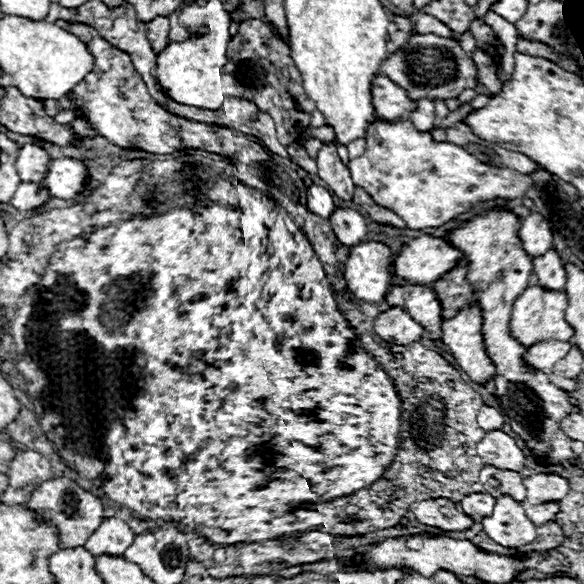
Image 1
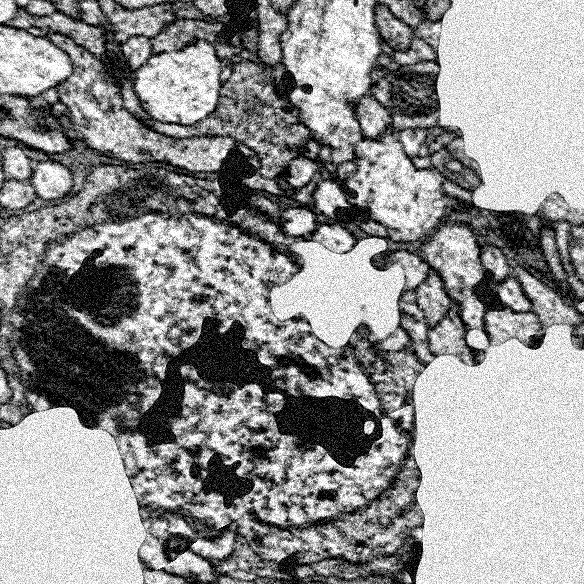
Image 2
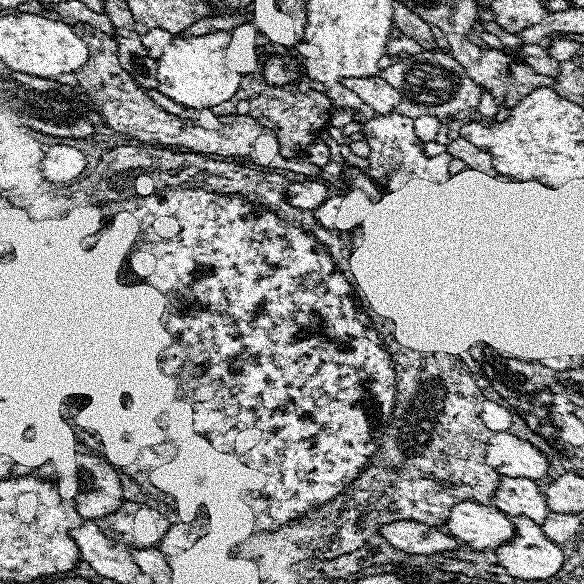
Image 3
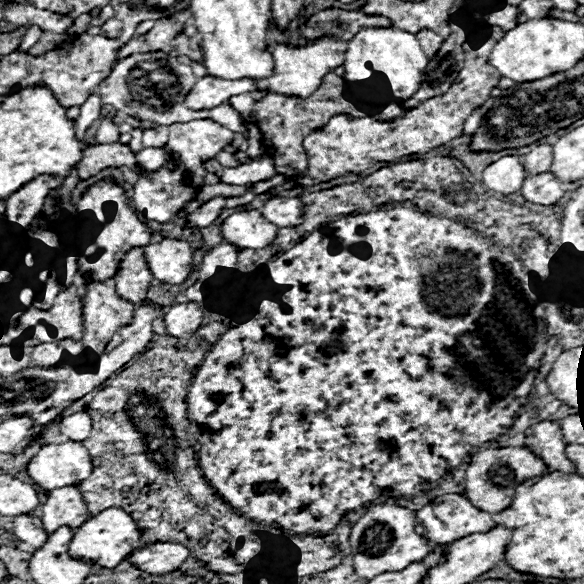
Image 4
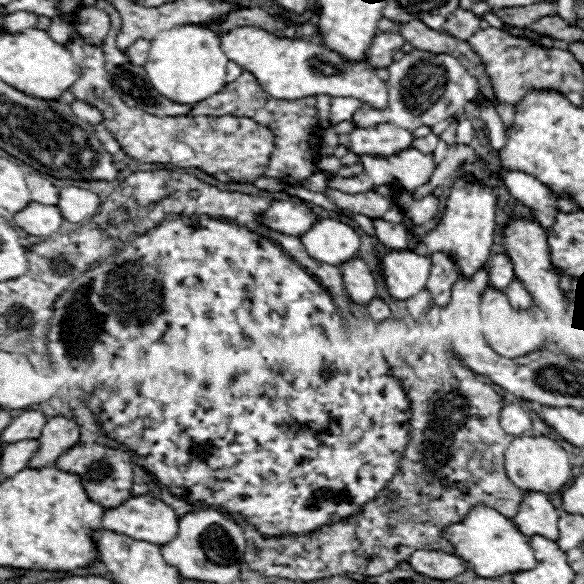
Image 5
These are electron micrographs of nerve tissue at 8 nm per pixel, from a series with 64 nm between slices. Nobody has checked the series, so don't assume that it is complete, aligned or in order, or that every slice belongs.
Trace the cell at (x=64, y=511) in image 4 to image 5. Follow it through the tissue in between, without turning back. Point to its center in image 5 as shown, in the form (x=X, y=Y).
(x=536, y=516)

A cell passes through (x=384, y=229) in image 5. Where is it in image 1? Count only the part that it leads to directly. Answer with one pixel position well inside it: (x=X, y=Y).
(x=330, y=168)

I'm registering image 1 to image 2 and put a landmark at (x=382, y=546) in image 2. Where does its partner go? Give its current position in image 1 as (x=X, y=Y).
(x=382, y=521)

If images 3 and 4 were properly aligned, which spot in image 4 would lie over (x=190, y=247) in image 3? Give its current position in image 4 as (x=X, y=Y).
(x=382, y=265)

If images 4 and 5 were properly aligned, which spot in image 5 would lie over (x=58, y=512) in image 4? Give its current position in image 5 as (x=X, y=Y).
(x=538, y=518)

